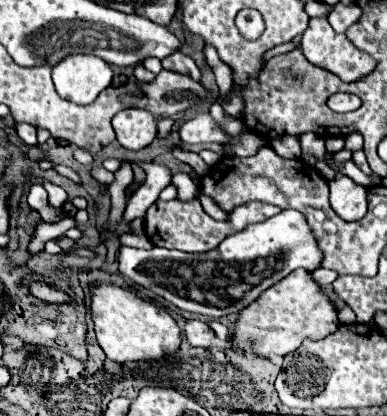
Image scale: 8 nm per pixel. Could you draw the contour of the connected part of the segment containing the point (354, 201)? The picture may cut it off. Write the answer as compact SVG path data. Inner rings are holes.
M340 176L330 182L330 204L342 220L356 222L366 214L366 188Z

